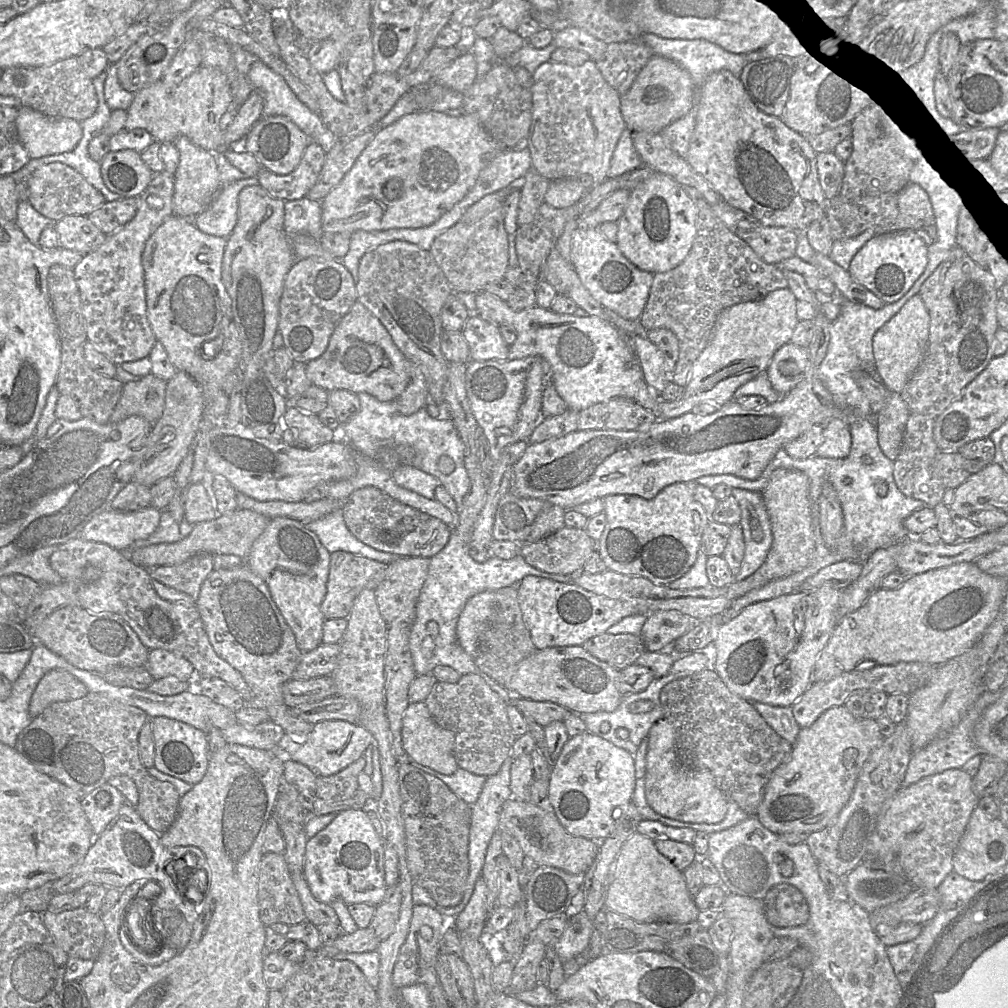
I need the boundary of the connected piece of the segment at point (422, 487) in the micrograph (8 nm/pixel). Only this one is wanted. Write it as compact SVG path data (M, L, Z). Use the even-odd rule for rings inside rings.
M411 464L396 466L392 471L392 476L397 485L429 499L434 499L435 489L441 484L435 476Z

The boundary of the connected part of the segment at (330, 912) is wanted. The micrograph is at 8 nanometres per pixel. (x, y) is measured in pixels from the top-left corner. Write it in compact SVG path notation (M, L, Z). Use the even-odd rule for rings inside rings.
M292 873L291 879L309 922L318 928L328 923L340 927L340 921L335 910L330 904L320 902L312 895L303 873Z

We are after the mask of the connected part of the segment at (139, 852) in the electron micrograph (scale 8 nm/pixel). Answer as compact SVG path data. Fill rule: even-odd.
M125 803L107 828L95 836L83 860L52 883L54 893L74 893L89 883L124 889L136 880L145 879L153 881L159 887L159 893L154 894L154 897L150 898L148 894L144 896L147 900L152 900L153 904L155 902L154 916L156 909L174 911L176 921L181 909L191 913L196 911L198 900L190 899L190 895L187 896L185 893L183 895L186 886L175 881L165 870L167 863L188 854L187 846L166 848L160 843L159 836L142 820L135 807Z

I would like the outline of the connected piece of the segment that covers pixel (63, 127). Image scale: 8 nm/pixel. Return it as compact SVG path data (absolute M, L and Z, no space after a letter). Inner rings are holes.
M19 106L16 128L30 159L72 151L82 138L80 122L49 118L29 107Z

